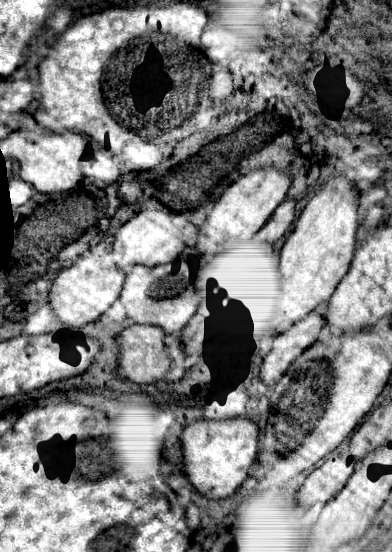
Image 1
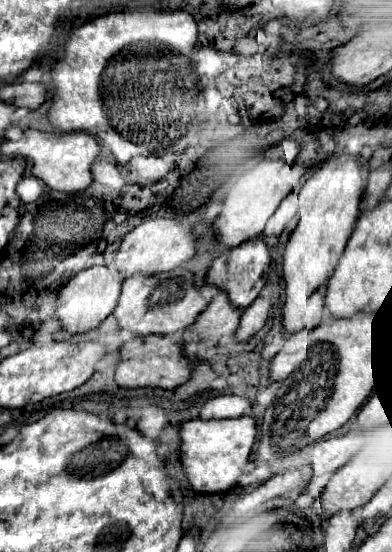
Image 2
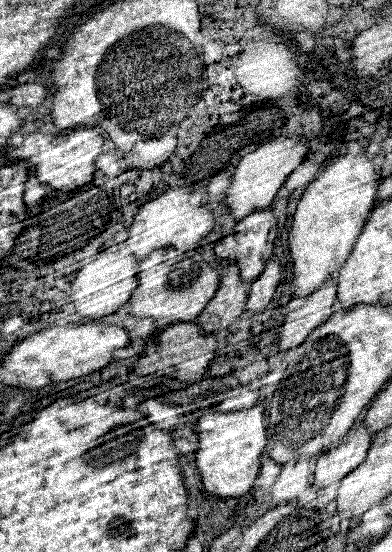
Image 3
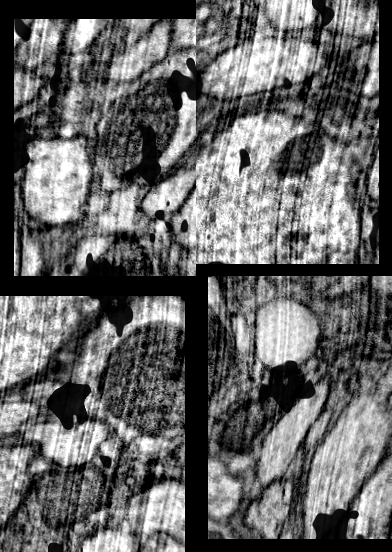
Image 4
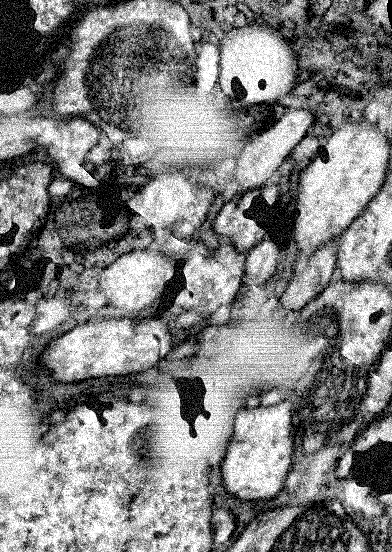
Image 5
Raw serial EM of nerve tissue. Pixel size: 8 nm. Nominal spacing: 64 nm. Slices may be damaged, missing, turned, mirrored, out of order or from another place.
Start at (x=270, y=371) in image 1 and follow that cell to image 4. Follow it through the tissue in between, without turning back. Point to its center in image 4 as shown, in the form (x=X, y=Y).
(x=150, y=50)

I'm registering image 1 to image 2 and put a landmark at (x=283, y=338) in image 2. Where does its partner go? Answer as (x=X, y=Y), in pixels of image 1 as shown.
(x=281, y=323)

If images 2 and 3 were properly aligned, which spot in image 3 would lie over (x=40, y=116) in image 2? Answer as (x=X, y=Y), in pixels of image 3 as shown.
(x=34, y=119)

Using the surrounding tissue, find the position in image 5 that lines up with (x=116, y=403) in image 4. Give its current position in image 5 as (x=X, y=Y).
(x=101, y=101)

